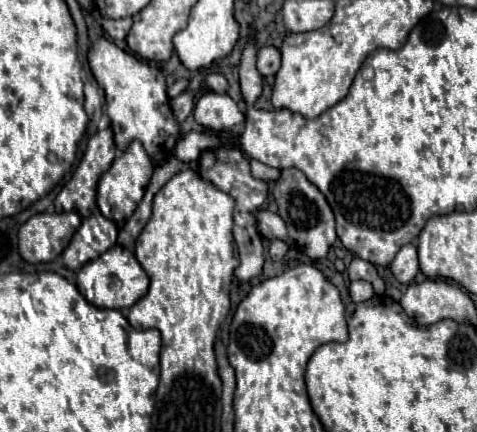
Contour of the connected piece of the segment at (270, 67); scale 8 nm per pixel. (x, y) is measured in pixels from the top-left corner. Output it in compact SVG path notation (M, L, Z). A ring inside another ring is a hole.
M272 45L262 47L262 49L258 51L256 67L258 67L258 71L260 71L264 77L276 75L278 69L280 69L280 53L278 53L278 49L272 47Z

